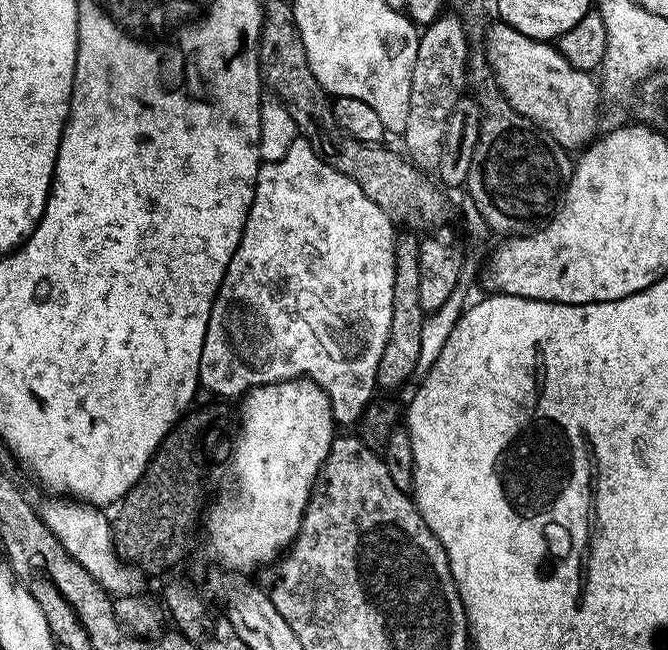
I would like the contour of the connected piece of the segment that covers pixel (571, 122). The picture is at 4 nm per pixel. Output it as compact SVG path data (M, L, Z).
M503 22L493 23L489 27L486 43L488 61L498 78L498 86L502 86L510 106L514 106L518 114L526 114L530 122L542 126L542 130L546 130L558 143L569 150L583 150L597 139L596 127L600 124L602 88L597 81L596 84L592 81L593 77L589 73L570 66L570 62L566 62L564 55L551 43L535 40L526 34L518 34L518 30Z

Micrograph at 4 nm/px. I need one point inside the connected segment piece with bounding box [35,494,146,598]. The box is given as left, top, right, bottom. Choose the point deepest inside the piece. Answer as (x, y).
(85, 533)

